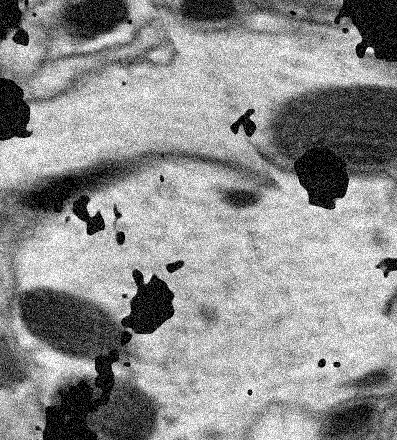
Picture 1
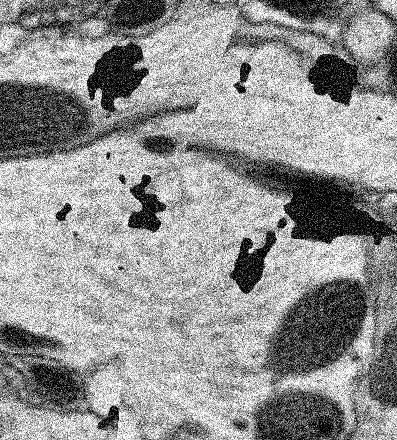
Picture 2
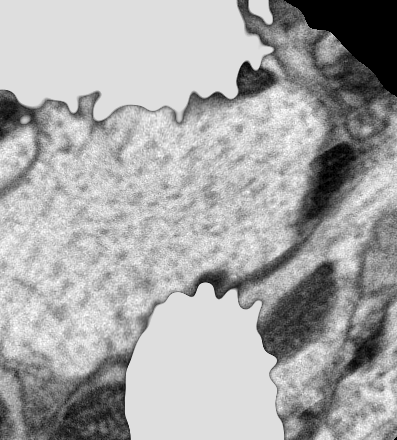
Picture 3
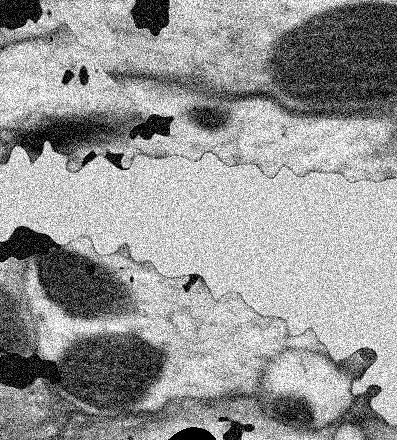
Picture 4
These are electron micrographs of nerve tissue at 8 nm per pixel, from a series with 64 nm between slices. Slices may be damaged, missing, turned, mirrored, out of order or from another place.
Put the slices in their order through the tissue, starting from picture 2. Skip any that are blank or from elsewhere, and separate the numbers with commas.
2, 1, 4, 3

